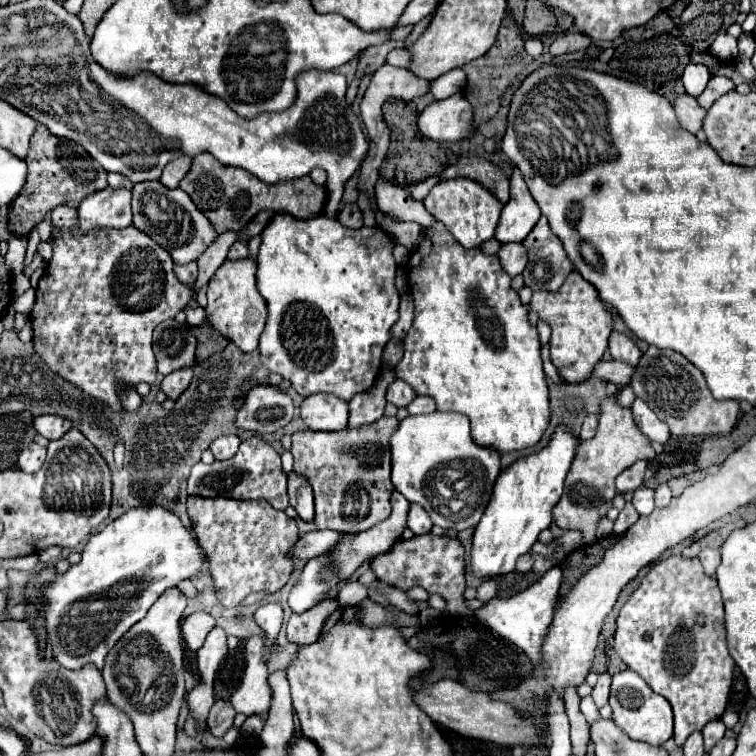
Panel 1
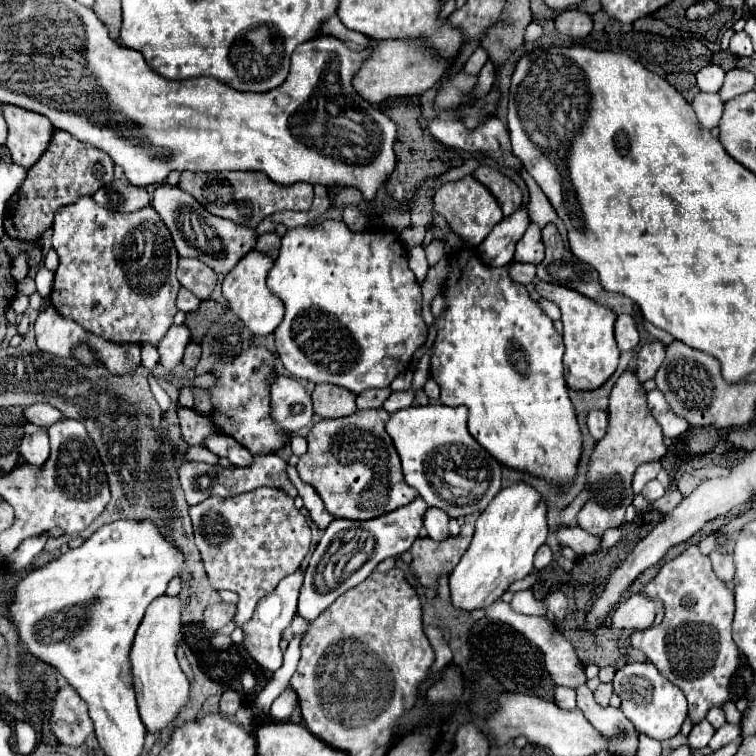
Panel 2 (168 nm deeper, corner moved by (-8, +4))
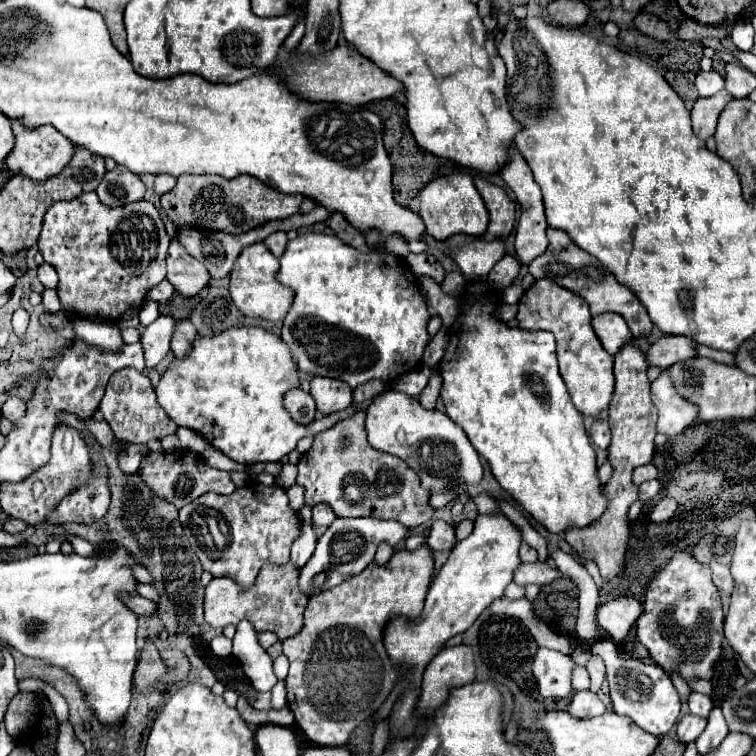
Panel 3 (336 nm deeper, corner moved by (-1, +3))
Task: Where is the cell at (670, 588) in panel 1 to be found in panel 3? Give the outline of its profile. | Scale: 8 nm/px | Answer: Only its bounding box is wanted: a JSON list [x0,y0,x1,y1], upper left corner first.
[637,552,723,684]

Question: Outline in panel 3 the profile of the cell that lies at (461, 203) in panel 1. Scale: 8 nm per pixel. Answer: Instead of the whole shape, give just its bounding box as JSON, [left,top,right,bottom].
[419,172,489,240]

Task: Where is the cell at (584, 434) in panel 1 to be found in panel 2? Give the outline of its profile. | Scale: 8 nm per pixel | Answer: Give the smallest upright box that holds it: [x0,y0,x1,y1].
[588,409,608,441]

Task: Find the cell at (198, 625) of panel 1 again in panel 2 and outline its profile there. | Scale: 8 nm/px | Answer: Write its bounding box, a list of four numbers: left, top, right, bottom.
[204,601,236,631]

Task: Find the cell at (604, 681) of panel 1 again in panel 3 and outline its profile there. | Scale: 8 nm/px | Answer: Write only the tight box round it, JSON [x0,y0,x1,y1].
[569,690,605,718]

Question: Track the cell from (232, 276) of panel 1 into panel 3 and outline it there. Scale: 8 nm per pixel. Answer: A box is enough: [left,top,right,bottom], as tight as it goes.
[229,242,293,322]

